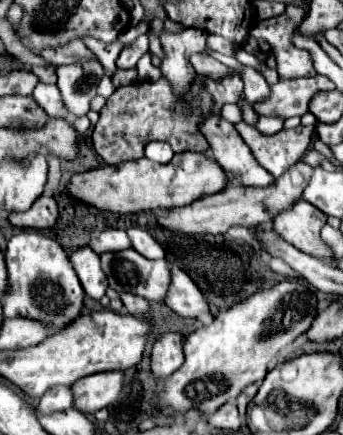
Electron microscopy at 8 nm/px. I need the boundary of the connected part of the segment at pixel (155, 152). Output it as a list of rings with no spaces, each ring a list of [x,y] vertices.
[[[154,141],[154,143],[146,145],[146,157],[150,161],[156,161],[156,163],[170,163],[170,159],[174,157],[174,151],[168,143]]]

